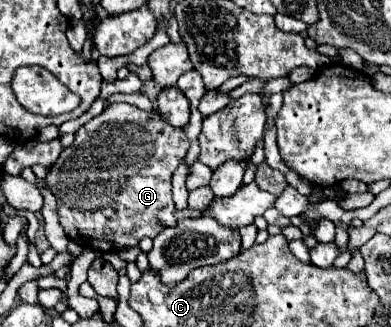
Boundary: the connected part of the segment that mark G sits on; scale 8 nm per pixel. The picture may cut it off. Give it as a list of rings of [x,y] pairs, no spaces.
[[[115,103],[93,117],[75,133],[75,143],[63,149],[57,163],[49,169],[47,183],[57,197],[59,221],[71,241],[93,251],[123,251],[137,247],[143,237],[155,239],[165,227],[175,227],[175,205],[171,199],[171,177],[189,151],[183,129],[173,127],[157,111],[141,111],[127,103]]]

